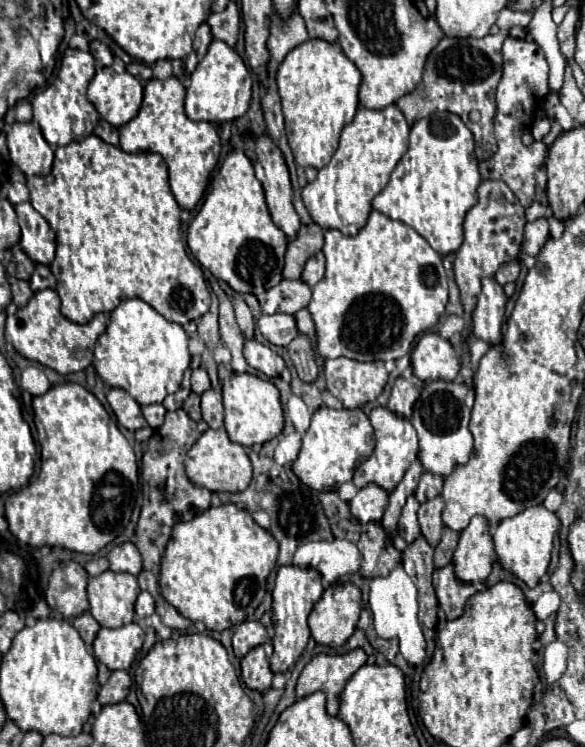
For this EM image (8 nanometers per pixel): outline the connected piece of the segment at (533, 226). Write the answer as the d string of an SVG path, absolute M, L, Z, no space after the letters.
M537 219L533 223L525 225L525 239L523 239L523 251L527 255L539 255L541 247L549 239L549 225L545 219Z

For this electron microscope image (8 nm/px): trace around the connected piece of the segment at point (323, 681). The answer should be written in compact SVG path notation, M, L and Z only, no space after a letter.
M353 649L345 655L317 655L313 657L301 671L297 679L297 699L307 697L315 691L323 691L327 695L327 713L337 715L339 711L339 695L351 675L363 667L367 655L363 649Z

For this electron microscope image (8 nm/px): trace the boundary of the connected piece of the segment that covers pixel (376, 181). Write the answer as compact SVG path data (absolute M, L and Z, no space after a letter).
M389 105L383 111L371 111L371 109L359 107L355 119L343 127L339 149L335 151L331 161L323 169L319 169L317 179L307 183L301 191L303 203L305 203L311 219L325 231L337 229L349 237L357 235L363 229L363 225L367 223L373 197L387 185L395 165L407 153L407 143L409 143L409 125L407 125L403 113L397 109L397 105Z

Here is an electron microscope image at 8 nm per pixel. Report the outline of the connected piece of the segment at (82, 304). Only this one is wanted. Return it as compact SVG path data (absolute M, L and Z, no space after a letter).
M89 135L89 137L81 139L81 141L73 141L73 143L65 145L65 147L59 147L55 151L55 161L53 161L51 173L47 177L27 177L27 187L31 191L31 205L49 221L51 229L57 235L57 255L55 255L55 261L49 267L55 273L57 293L61 297L61 313L67 319L71 319L73 323L81 323L83 325L83 323L91 321L93 315L111 313L123 299L133 299L133 297L143 299L159 315L163 315L167 321L173 321L173 323L179 323L179 325L187 325L189 321L199 319L201 315L205 315L209 311L211 297L209 297L209 291L207 291L207 285L205 285L201 269L187 257L183 239L179 235L181 209L179 209L177 201L171 195L169 181L167 181L167 165L165 165L165 161L163 161L163 157L159 153L137 153L137 155L131 155L131 153L125 153L123 149L119 149L119 147L107 145L97 135Z

